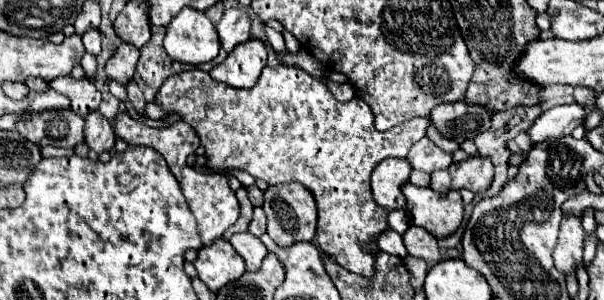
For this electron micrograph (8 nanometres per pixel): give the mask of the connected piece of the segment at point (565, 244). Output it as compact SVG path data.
M568 214L560 224L560 238L554 248L554 264L562 274L574 274L576 266L582 262L582 242L584 228L582 218Z

